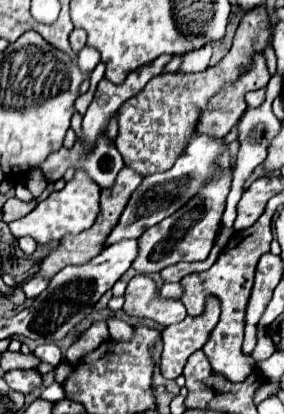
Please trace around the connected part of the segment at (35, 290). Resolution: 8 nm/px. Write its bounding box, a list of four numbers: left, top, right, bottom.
[22,277,50,297]

